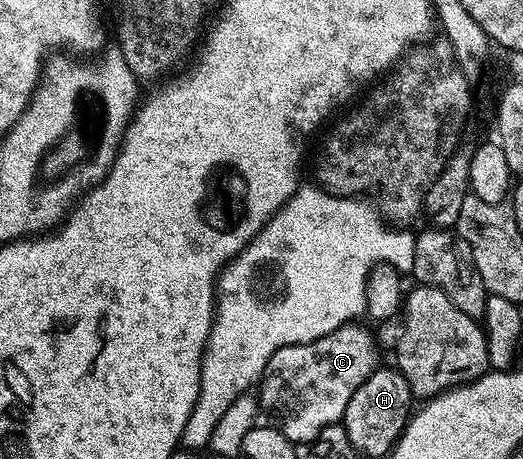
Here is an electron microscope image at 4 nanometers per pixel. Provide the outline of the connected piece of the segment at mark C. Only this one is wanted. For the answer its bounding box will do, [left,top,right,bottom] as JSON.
[257,323,377,443]

